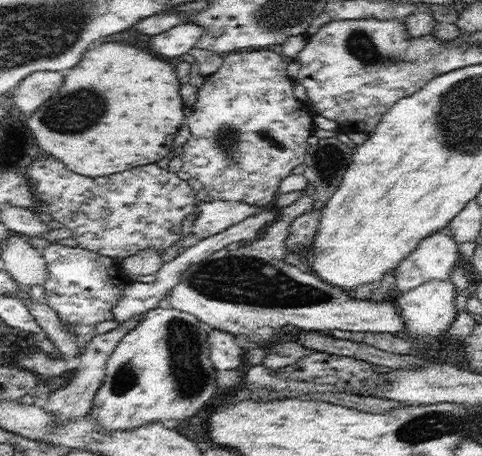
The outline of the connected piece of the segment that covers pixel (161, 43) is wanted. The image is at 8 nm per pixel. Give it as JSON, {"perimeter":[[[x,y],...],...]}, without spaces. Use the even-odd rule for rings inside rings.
{"perimeter":[[[180,24],[160,36],[152,36],[150,48],[152,48],[152,52],[156,52],[160,56],[174,58],[174,56],[182,56],[190,48],[196,47],[202,35],[204,35],[204,30],[198,28],[196,24]]]}

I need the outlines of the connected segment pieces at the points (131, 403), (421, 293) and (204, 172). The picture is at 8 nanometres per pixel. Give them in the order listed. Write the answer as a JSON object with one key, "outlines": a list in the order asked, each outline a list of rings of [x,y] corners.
{"outlines":[[[[159,306],[141,315],[140,322],[115,346],[106,363],[106,376],[93,398],[92,412],[99,430],[128,430],[160,420],[185,420],[195,416],[216,394],[216,369],[209,357],[208,335],[211,326],[196,316],[174,308]]],[[[450,279],[431,280],[410,289],[408,292],[402,292],[395,305],[403,316],[403,323],[405,324],[403,330],[414,335],[416,339],[414,344],[420,346],[423,343],[434,343],[444,330],[450,328],[458,311],[456,303],[454,303],[456,296],[456,287],[454,287],[454,283]]],[[[266,49],[242,50],[229,53],[223,58],[220,68],[204,78],[198,92],[198,102],[188,116],[188,126],[192,130],[190,140],[180,156],[181,170],[202,182],[203,194],[224,201],[244,201],[257,206],[268,204],[280,181],[305,162],[309,149],[308,138],[316,130],[314,113],[309,105],[294,95],[293,79],[286,72],[286,63],[280,54]]]]}

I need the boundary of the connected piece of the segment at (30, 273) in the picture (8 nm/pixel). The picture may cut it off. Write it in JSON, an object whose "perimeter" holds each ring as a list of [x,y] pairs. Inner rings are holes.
{"perimeter":[[[12,233],[1,250],[5,269],[23,289],[46,283],[48,271],[41,250],[34,248],[26,235]]]}

